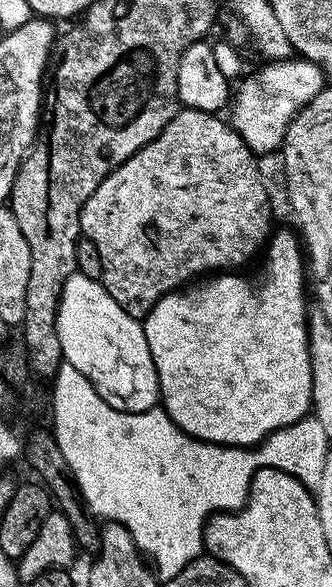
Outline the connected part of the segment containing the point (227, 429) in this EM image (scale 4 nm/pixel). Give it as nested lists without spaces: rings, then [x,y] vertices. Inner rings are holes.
[[[292,230],[293,232],[278,231],[269,238],[266,250],[262,255],[264,264],[261,265],[260,272],[249,283],[246,276],[240,275],[244,273],[216,273],[203,281],[193,282],[183,289],[163,295],[148,310],[147,315],[143,316],[142,324],[146,342],[150,347],[150,357],[153,359],[154,368],[158,373],[159,402],[162,404],[162,410],[174,421],[174,425],[178,425],[186,434],[194,439],[201,439],[204,443],[217,443],[223,447],[255,447],[256,444],[263,443],[278,429],[282,429],[286,425],[294,425],[300,419],[305,418],[312,406],[312,370],[310,369],[310,349],[308,348],[308,313],[310,310],[308,297],[310,301],[310,295],[309,292],[308,295],[304,292],[306,251],[295,230]]]

